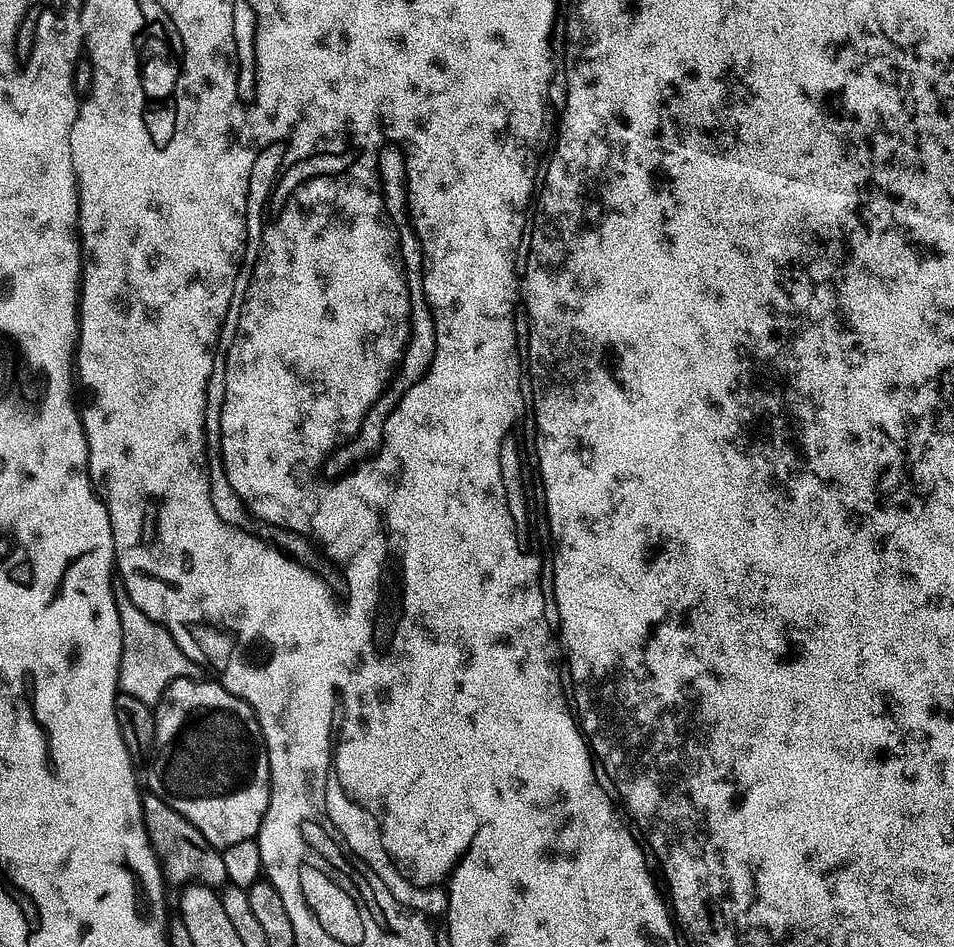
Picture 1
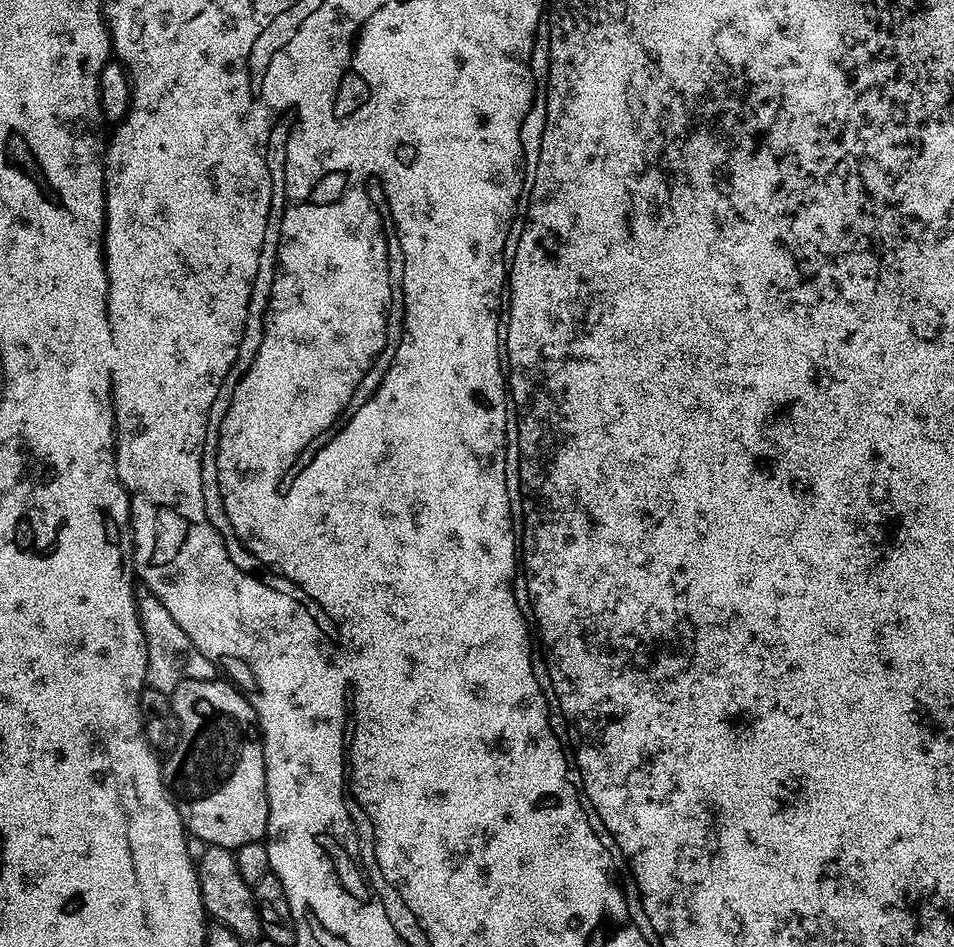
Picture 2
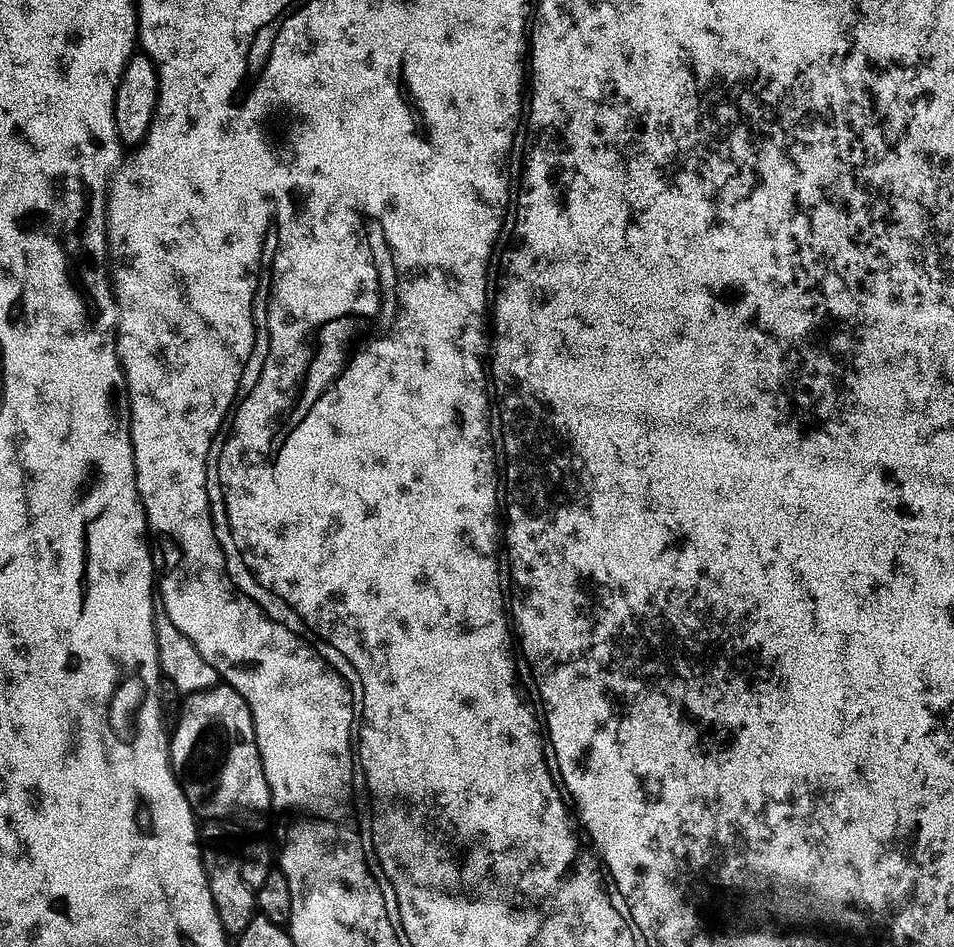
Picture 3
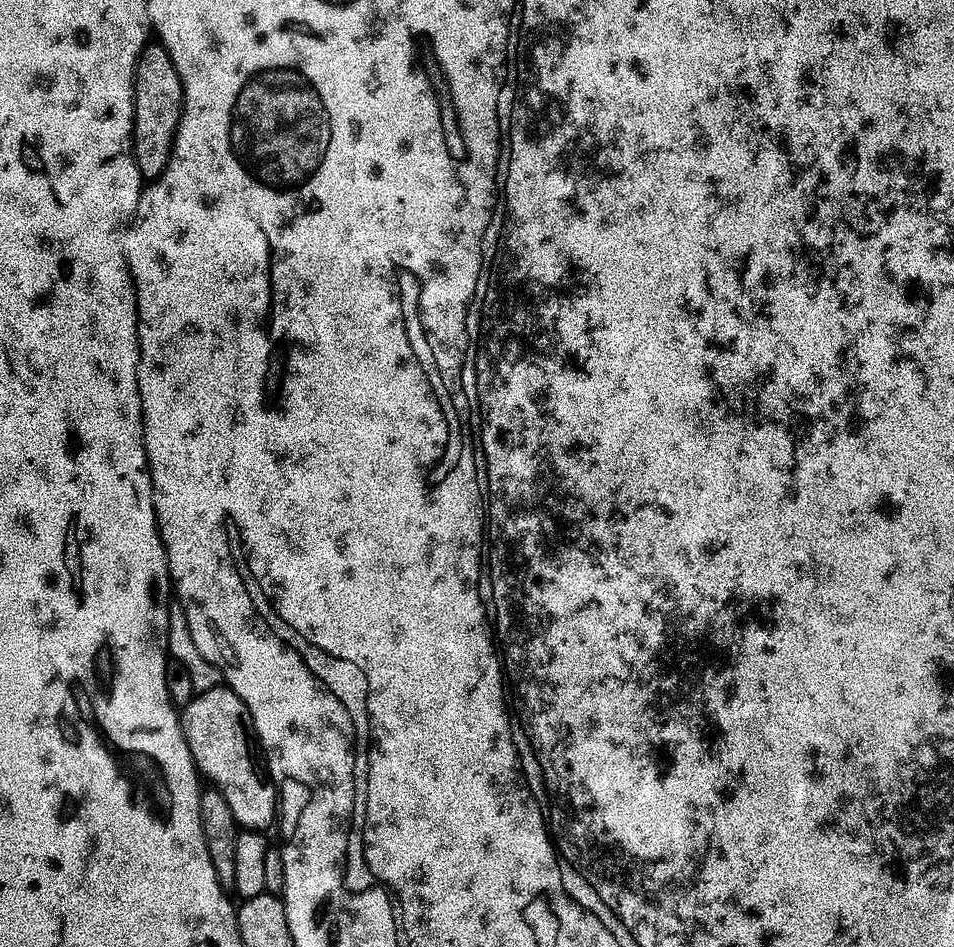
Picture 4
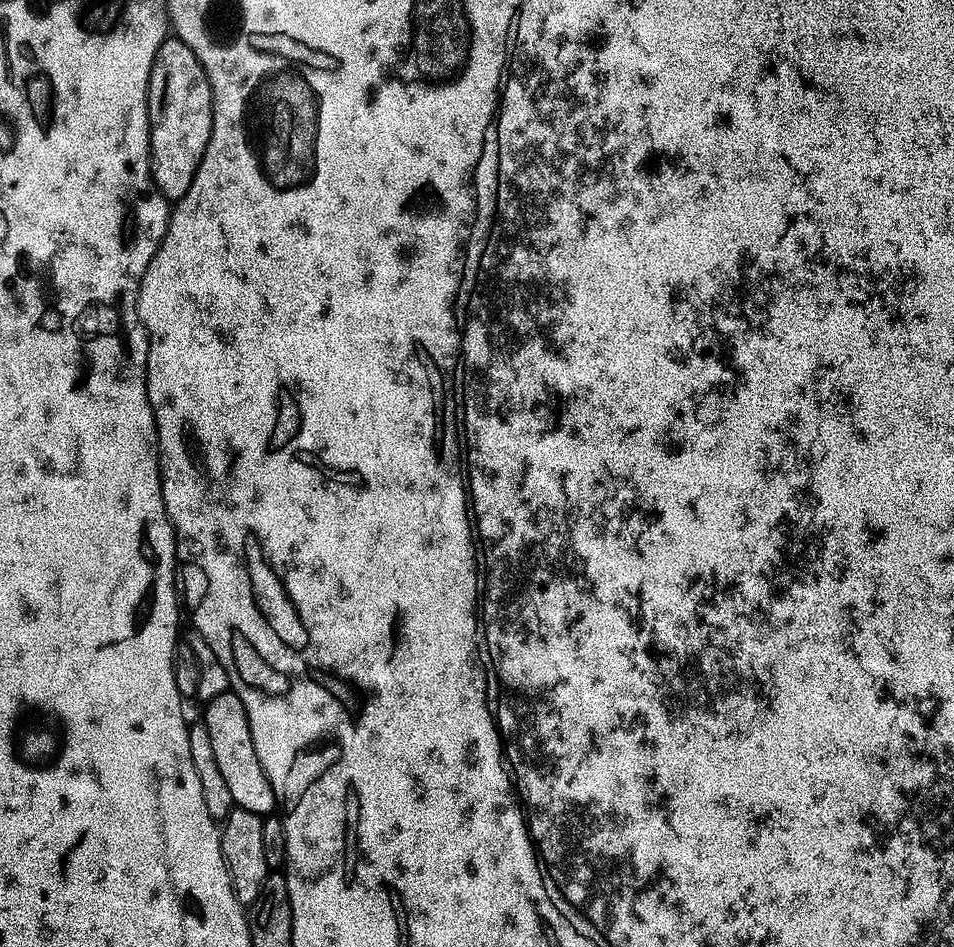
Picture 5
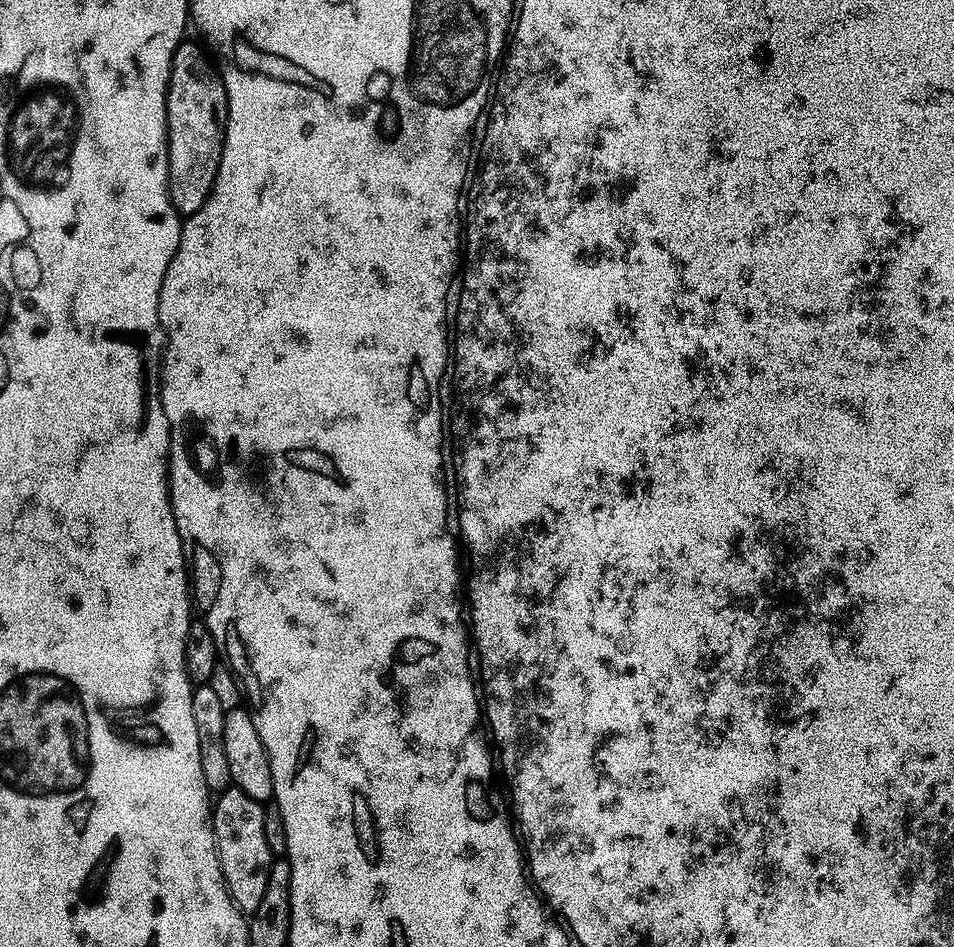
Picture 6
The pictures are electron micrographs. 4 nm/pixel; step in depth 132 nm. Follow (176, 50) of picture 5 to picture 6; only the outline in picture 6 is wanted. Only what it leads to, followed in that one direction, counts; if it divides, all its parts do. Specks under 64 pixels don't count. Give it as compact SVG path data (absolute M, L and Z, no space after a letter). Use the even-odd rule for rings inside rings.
M185 42L180 45L179 50L177 50L172 59L172 77L168 83L168 182L172 189L172 204L176 207L176 211L180 213L181 217L184 218L198 214L202 210L202 206L206 206L206 202L214 190L216 179L222 166L222 158L224 157L224 131L228 128L228 91L224 85L224 77L220 75L217 65L213 61L211 64L204 57L205 49L201 48L196 44L191 44L191 42Z

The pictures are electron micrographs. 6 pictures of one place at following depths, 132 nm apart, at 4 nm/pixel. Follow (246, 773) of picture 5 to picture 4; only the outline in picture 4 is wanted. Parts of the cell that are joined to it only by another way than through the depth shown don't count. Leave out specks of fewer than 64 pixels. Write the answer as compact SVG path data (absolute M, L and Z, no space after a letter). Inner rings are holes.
M221 686L209 693L197 695L196 699L183 709L182 723L184 726L184 737L192 751L192 757L196 763L196 770L205 781L208 780L215 791L222 794L222 798L230 810L234 813L236 823L245 832L267 833L268 828L277 827L278 824L278 789L270 779L268 765L262 755L262 749L255 737L250 734L252 728L252 715L248 708L238 698L238 694L227 686Z

